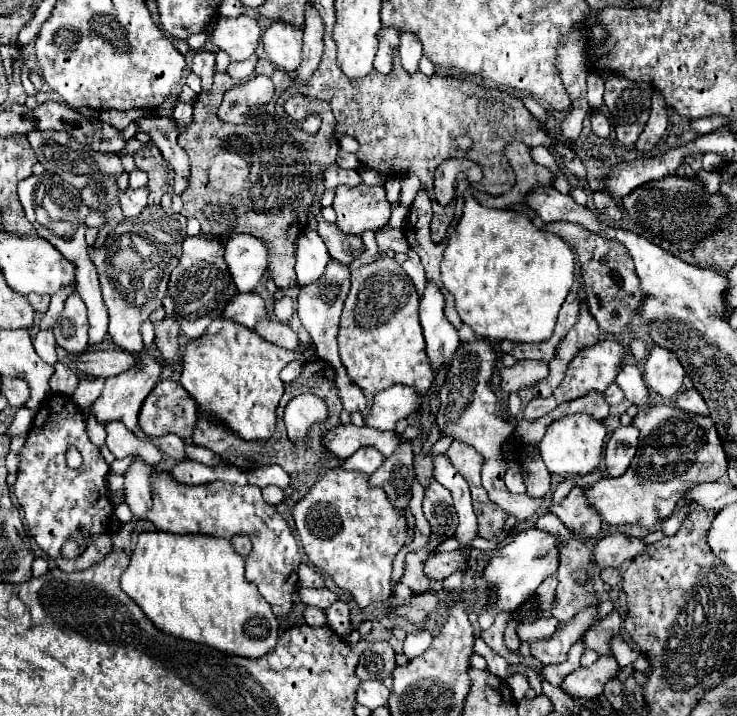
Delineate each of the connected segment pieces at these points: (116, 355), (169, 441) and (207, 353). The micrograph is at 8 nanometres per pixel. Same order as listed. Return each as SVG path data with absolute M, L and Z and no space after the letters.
M90 349L76 359L76 367L90 377L112 377L136 367L136 357L118 349Z
M164 435L156 441L156 445L174 461L186 461L188 455L184 453L184 441L178 435Z
M214 319L202 337L190 341L184 347L184 355L182 355L184 371L180 375L180 385L196 399L196 403L202 411L206 411L214 419L224 421L228 425L228 429L232 429L242 439L266 441L272 437L272 433L276 429L276 407L278 407L278 401L284 393L284 387L280 381L280 371L290 361L298 360L304 364L314 358L316 358L314 348L307 351L306 357L299 348L295 351L282 349L282 347L266 341L264 337L260 337L254 329L248 329L244 325L236 325L236 321Z

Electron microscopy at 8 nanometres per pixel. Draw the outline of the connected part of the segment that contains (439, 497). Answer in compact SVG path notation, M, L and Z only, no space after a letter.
M432 481L424 495L424 515L430 523L430 531L438 537L452 537L456 523L452 517L452 493L438 481Z

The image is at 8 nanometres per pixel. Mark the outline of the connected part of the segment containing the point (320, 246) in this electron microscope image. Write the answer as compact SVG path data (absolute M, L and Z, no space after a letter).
M306 229L296 241L296 275L298 285L310 285L324 277L332 257L326 251L324 241L312 229Z

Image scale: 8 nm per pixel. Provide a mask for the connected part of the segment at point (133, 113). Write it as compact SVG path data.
M128 109L128 111L100 111L100 121L112 125L114 129L122 131L126 129L132 121L136 121L138 117L154 117L156 113L150 111L150 109Z

